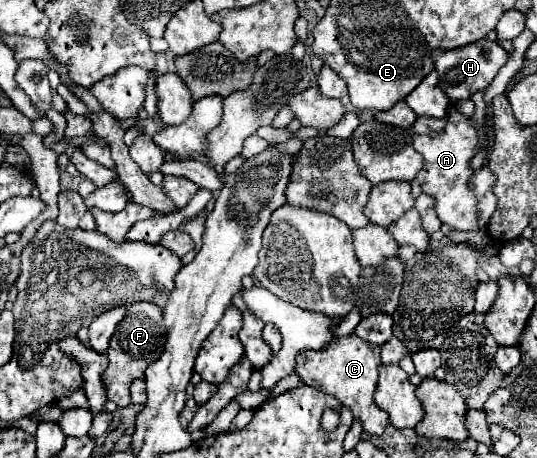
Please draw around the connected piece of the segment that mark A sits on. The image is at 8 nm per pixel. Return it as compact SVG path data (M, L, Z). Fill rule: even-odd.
M449 107L447 113L447 129L443 133L429 133L429 135L413 135L413 147L423 155L425 165L417 173L423 193L435 197L435 209L443 223L455 227L457 231L475 231L477 227L477 213L475 213L475 195L469 189L469 177L473 175L471 159L477 153L477 129L473 121L461 115L455 107Z

